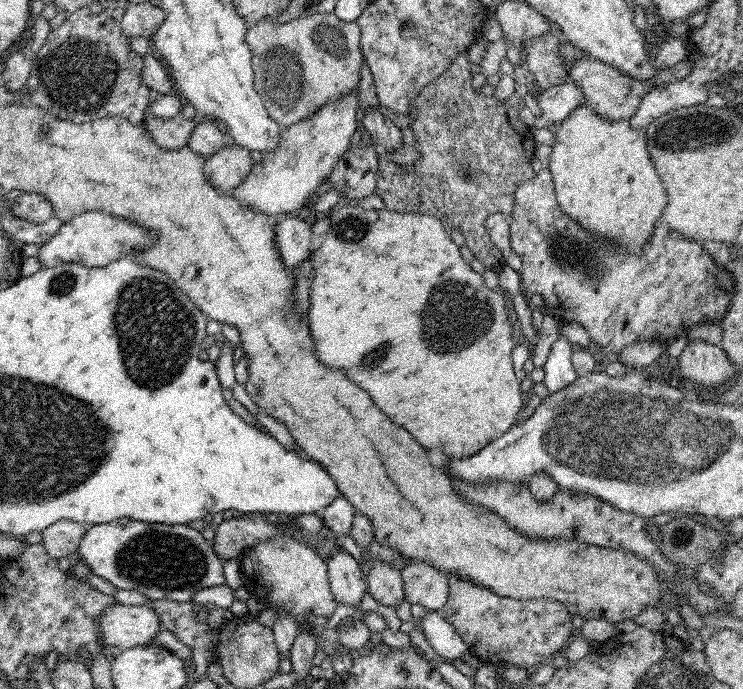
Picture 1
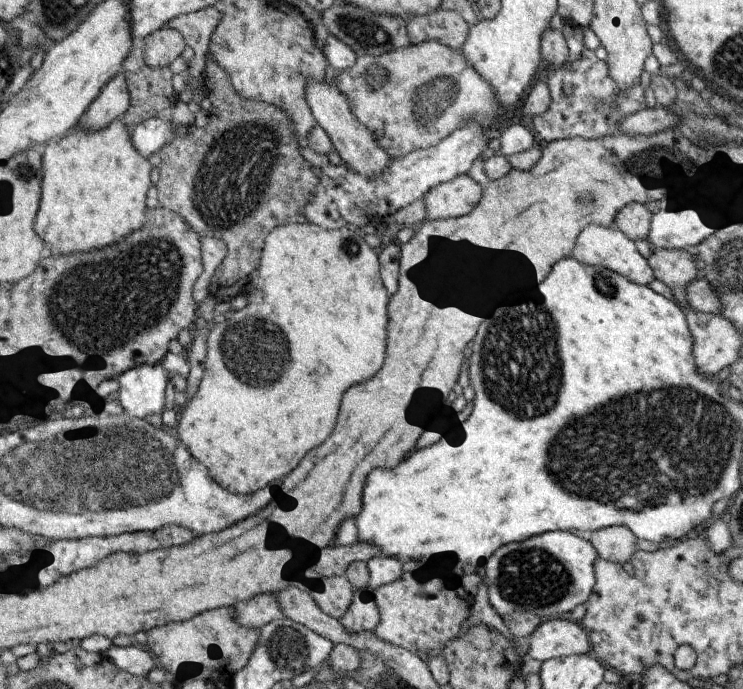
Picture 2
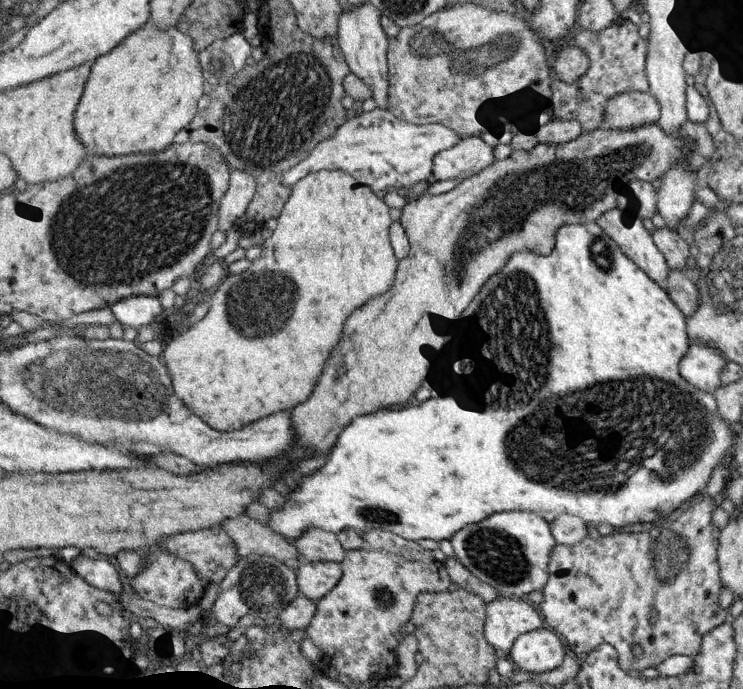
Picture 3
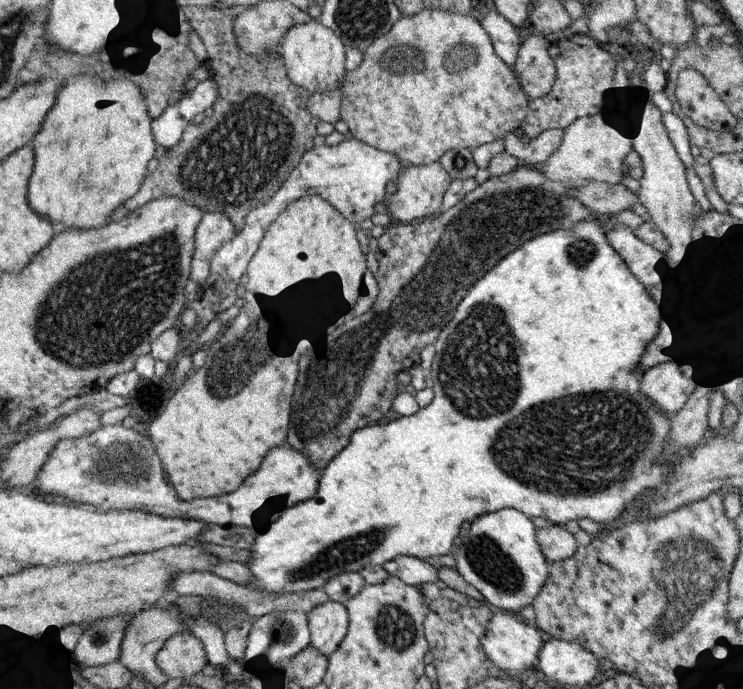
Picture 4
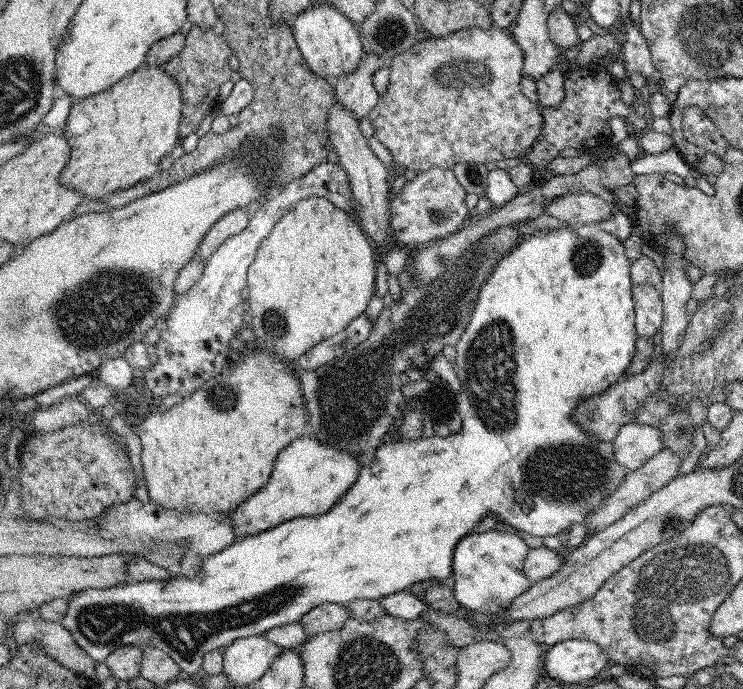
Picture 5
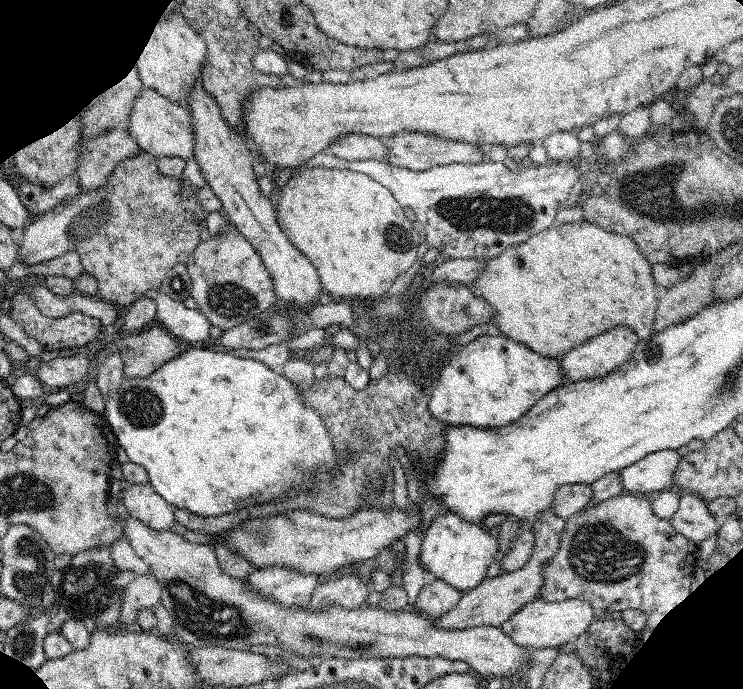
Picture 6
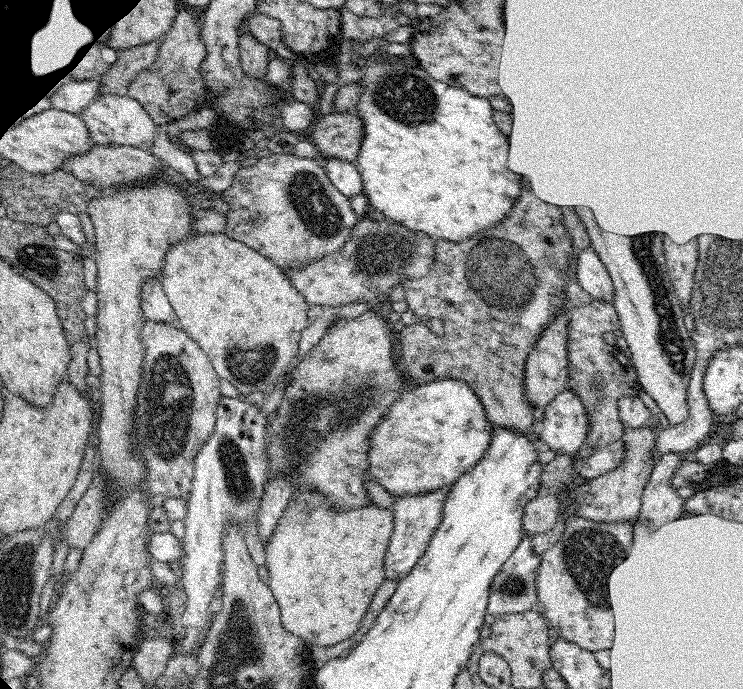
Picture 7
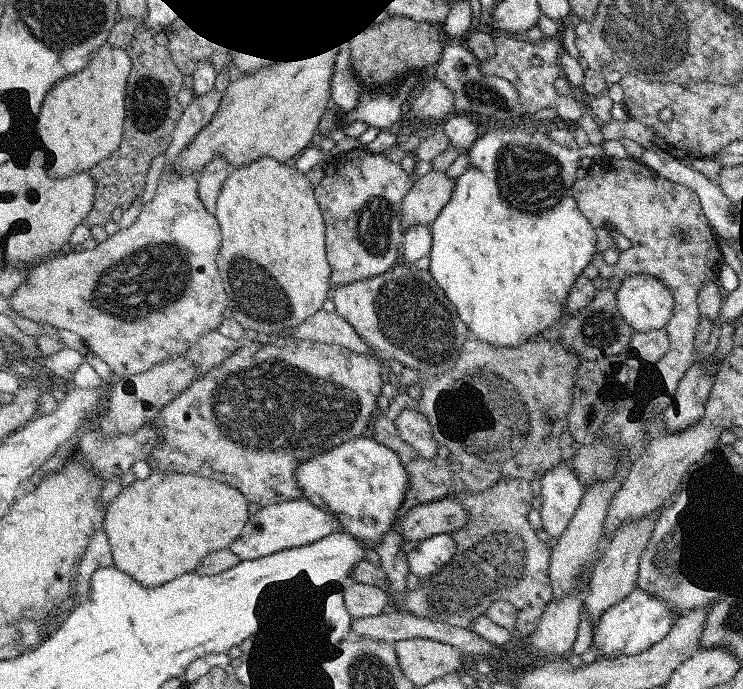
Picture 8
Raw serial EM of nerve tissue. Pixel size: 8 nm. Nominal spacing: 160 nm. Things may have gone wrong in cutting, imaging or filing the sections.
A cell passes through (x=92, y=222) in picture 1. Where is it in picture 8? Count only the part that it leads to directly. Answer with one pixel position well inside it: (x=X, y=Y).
(x=646, y=303)

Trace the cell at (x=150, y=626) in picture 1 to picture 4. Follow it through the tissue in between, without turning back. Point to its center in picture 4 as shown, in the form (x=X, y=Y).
(x=512, y=645)

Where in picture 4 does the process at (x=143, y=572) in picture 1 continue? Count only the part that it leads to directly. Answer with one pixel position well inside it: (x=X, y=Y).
(x=503, y=560)

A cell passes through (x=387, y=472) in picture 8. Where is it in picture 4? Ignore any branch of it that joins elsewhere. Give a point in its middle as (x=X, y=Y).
(x=113, y=469)

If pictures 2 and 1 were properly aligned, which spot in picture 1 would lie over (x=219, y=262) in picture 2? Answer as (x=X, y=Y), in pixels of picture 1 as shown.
(x=494, y=234)

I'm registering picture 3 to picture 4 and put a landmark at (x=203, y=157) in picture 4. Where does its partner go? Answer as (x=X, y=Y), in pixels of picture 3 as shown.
(x=247, y=99)

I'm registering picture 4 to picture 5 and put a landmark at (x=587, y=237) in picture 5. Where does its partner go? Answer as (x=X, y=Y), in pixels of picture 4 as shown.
(x=578, y=213)

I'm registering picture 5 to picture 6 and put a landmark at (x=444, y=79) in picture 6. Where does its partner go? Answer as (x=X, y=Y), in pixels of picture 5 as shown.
(x=126, y=216)

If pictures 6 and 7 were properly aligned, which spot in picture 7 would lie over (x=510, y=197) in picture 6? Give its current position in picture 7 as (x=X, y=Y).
(x=225, y=502)

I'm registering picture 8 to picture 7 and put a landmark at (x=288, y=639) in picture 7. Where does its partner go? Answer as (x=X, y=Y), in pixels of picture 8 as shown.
(x=100, y=532)

